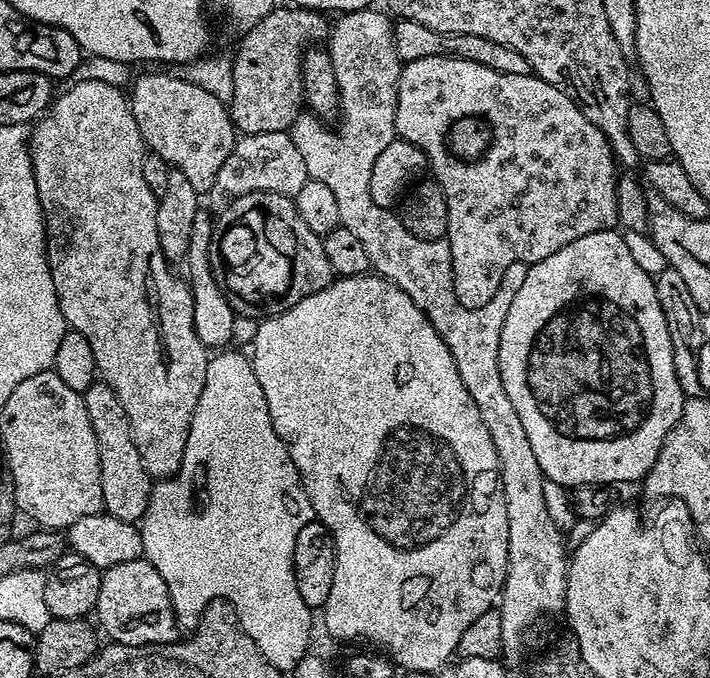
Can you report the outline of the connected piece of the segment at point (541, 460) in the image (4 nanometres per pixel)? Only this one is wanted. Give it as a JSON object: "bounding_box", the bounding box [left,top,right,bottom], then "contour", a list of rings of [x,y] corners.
{"bounding_box":[498,230,686,490],"contour":[[[613,230],[586,234],[586,238],[570,242],[570,246],[562,246],[558,254],[550,254],[550,258],[542,258],[542,262],[529,264],[518,295],[514,297],[514,302],[510,302],[506,322],[502,322],[502,338],[498,346],[502,386],[506,386],[506,395],[509,396],[522,427],[526,429],[526,438],[530,438],[530,447],[534,450],[534,458],[538,458],[538,466],[547,479],[560,483],[567,490],[580,488],[583,484],[617,486],[616,484],[628,484],[631,480],[643,481],[662,450],[662,442],[666,442],[670,430],[674,430],[678,418],[682,418],[686,403],[682,386],[678,386],[678,374],[674,374],[670,330],[666,326],[666,314],[662,314],[662,302],[658,302],[653,273],[648,273],[636,261],[631,246],[618,233],[620,232]]]}

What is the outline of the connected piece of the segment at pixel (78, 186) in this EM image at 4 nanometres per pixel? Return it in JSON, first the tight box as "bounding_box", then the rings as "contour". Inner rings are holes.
{"bounding_box":[30,79,210,478],"contour":[[[77,79],[73,88],[53,99],[49,109],[40,117],[30,132],[30,151],[32,169],[38,186],[38,202],[44,211],[44,235],[48,242],[48,265],[54,278],[54,290],[58,294],[58,306],[62,310],[64,320],[69,329],[90,342],[90,350],[94,350],[94,362],[99,379],[118,394],[118,402],[122,402],[122,410],[126,410],[126,418],[130,422],[130,430],[134,438],[134,446],[138,446],[138,454],[142,454],[142,466],[146,466],[148,475],[153,478],[172,478],[180,471],[182,454],[186,450],[186,438],[190,434],[190,422],[194,418],[194,406],[198,406],[198,398],[202,395],[202,386],[206,386],[206,366],[210,352],[199,340],[195,332],[194,314],[192,313],[192,294],[189,285],[183,279],[176,280],[171,272],[170,261],[165,256],[158,240],[158,198],[146,186],[146,178],[142,178],[142,162],[146,155],[144,139],[138,130],[138,122],[134,122],[132,106],[127,95],[119,92],[115,83],[106,80]]]}

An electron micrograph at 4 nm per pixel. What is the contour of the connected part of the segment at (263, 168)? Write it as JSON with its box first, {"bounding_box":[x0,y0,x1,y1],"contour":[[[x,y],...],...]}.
{"bounding_box":[208,131,310,208],"contour":[[[271,131],[267,134],[241,135],[234,150],[218,170],[208,199],[218,205],[218,208],[224,208],[230,201],[254,192],[274,192],[294,198],[308,179],[310,177],[306,162],[288,132]]]}

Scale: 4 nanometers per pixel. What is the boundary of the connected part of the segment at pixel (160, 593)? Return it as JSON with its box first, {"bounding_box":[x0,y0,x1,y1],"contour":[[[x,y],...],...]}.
{"bounding_box":[94,558,182,646],"contour":[[[143,558],[103,569],[94,616],[100,619],[99,627],[102,632],[104,627],[108,638],[126,646],[174,644],[182,636],[166,582],[162,582],[156,567]]]}

